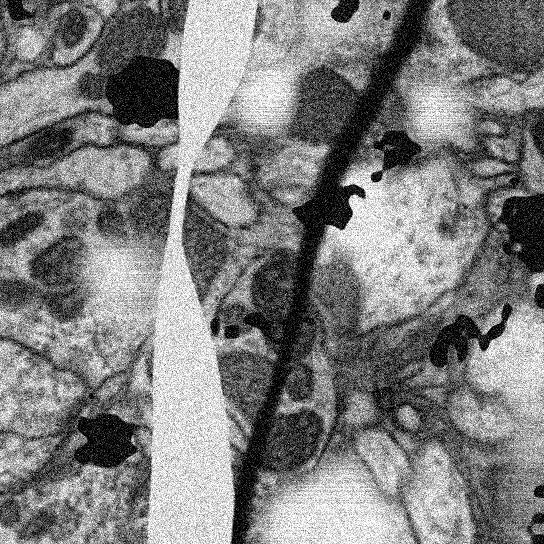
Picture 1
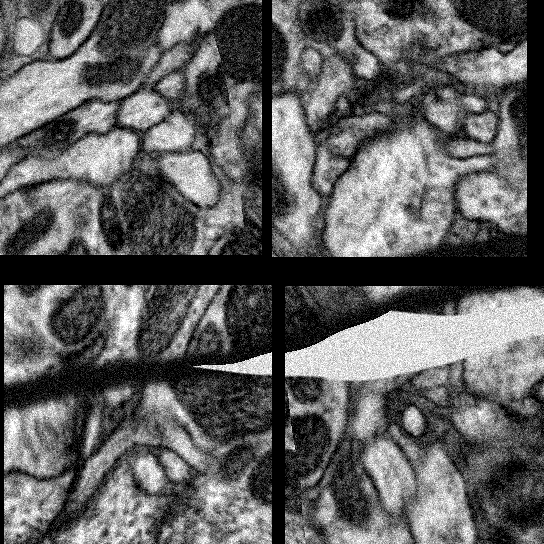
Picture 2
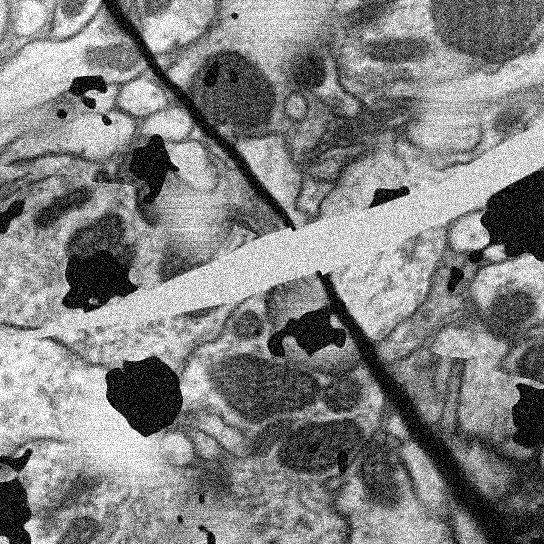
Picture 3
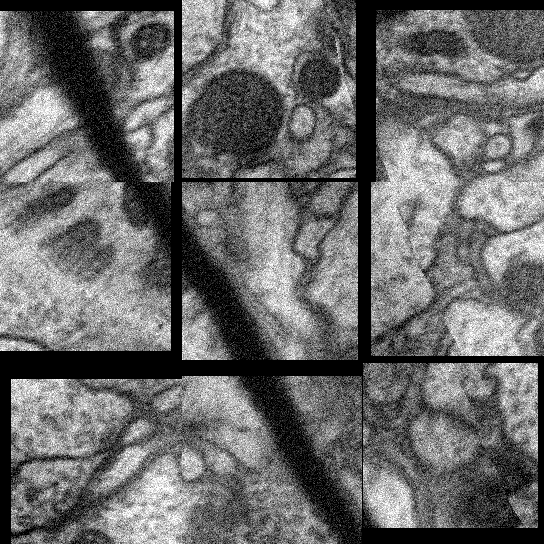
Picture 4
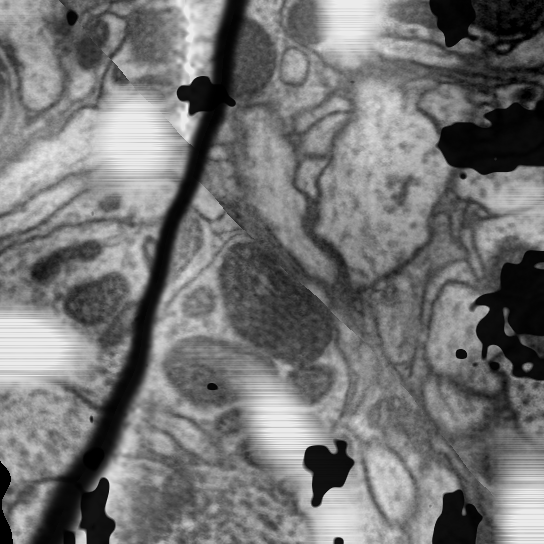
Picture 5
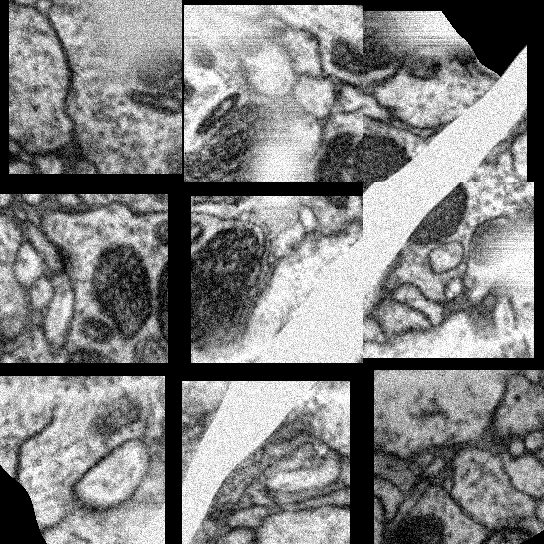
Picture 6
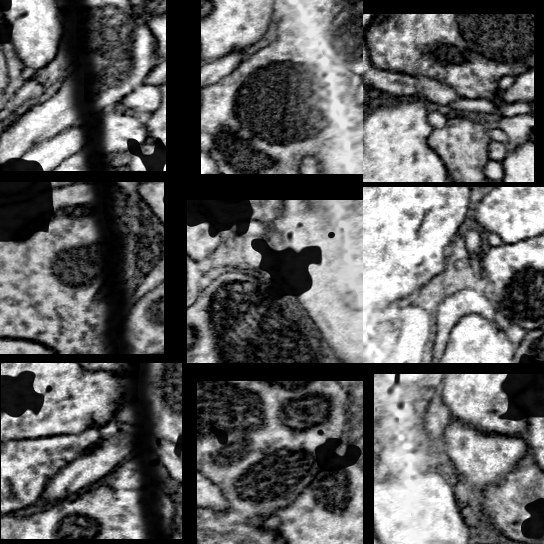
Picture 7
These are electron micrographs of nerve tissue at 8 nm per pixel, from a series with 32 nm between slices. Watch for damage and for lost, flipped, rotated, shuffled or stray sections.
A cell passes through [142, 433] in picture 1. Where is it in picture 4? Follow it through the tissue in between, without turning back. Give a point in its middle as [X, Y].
[219, 463]

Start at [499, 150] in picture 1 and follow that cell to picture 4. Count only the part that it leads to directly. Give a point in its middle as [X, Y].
[498, 147]

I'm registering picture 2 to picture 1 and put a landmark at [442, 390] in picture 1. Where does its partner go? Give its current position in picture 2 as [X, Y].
[443, 388]

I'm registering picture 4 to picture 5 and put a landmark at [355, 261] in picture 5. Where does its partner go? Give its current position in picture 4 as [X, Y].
[349, 320]

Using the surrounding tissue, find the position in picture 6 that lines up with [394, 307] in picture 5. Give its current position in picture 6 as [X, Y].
[305, 469]

